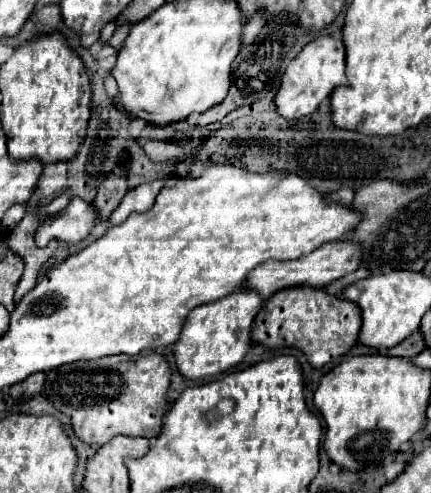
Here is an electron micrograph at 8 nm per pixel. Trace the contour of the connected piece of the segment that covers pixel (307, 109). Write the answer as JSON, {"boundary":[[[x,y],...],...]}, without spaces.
{"boundary":[[[321,36],[311,40],[295,60],[289,62],[281,86],[275,96],[277,112],[287,120],[297,120],[317,110],[317,106],[329,98],[329,94],[343,84],[345,78],[345,44],[341,38]]]}

